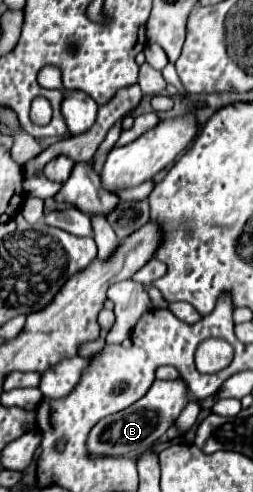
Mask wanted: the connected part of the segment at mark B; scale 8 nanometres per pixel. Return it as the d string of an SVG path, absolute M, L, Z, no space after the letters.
M179 377L173 381L161 381L157 379L147 395L133 403L133 407L123 409L121 413L103 417L89 433L87 437L87 449L93 455L109 455L109 457L119 457L119 455L135 455L143 453L147 447L151 447L179 417L183 407L189 403L189 387L187 383Z

